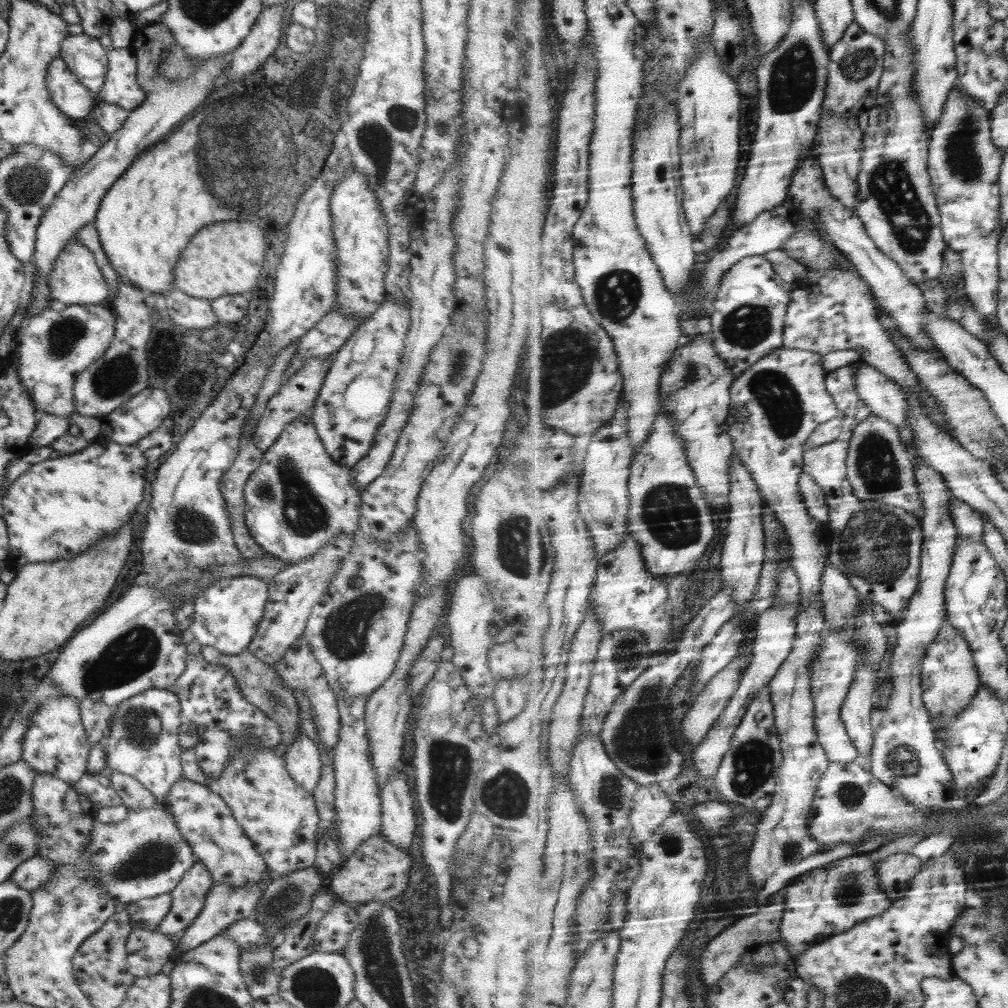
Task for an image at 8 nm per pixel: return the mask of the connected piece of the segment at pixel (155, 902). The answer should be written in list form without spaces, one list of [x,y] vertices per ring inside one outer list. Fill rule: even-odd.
[[[168,893],[130,903],[124,912],[129,916],[133,929],[156,931],[164,916],[171,910],[171,905],[172,898]]]

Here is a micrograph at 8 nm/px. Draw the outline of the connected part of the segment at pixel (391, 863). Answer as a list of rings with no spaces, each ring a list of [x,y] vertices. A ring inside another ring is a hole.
[[[376,833],[362,841],[362,844],[352,856],[346,859],[345,864],[330,878],[331,893],[340,902],[347,904],[368,903],[371,901],[388,903],[393,898],[402,896],[408,887],[409,874],[414,861],[409,850],[400,849],[383,840],[382,834]]]

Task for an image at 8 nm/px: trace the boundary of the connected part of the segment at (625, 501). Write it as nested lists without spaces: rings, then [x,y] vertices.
[[[622,399],[616,415],[609,424],[606,424],[597,434],[586,441],[589,454],[585,461],[583,474],[582,499],[580,511],[587,520],[595,543],[598,546],[598,558],[608,555],[616,547],[625,542],[629,531],[631,514],[630,479],[632,466],[637,456],[637,446],[631,438],[631,402]]]

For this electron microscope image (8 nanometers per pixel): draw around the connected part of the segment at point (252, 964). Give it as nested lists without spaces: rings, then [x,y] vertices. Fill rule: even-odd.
[[[268,945],[250,952],[240,950],[240,971],[255,1000],[278,992],[279,977],[272,970],[272,955],[274,952]]]

